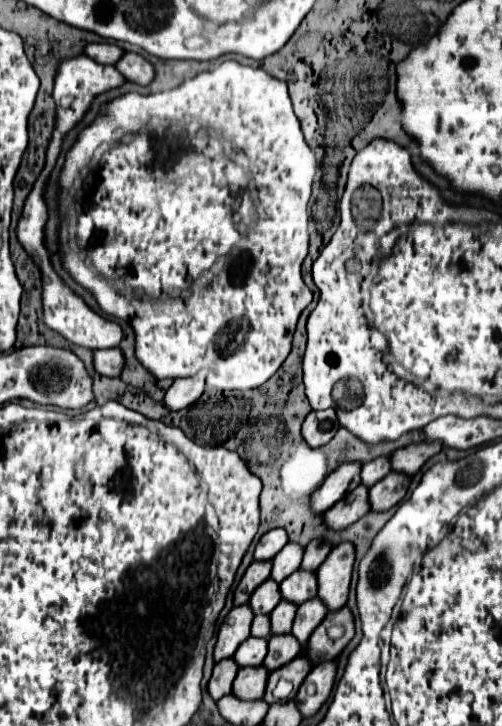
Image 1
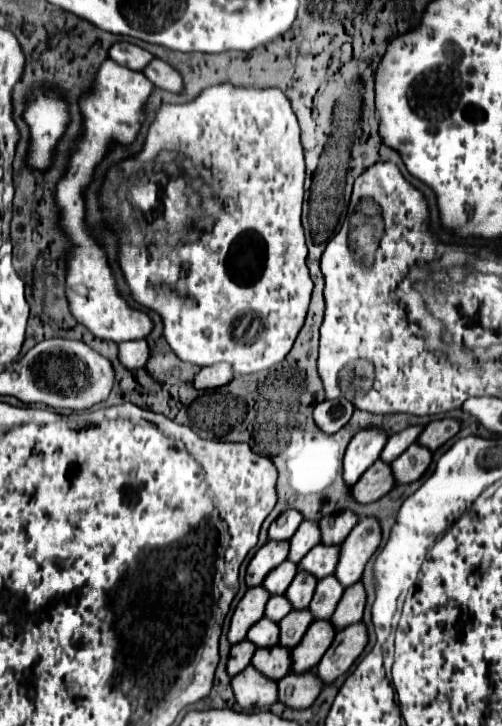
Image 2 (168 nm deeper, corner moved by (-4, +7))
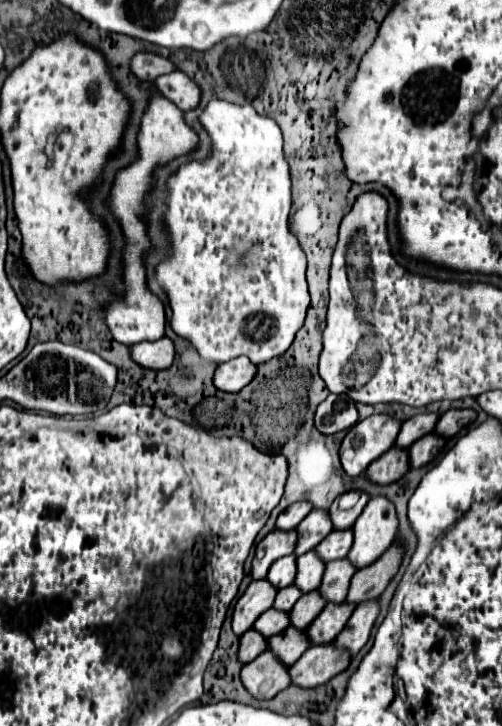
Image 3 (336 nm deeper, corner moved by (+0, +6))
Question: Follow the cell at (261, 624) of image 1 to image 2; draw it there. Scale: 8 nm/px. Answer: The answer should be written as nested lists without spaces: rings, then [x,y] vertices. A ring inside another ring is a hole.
[[[282,595],[282,597],[270,597],[268,603],[266,603],[266,617],[272,619],[274,623],[278,623],[280,619],[284,619],[288,613],[292,611],[292,607],[288,605],[288,599]]]

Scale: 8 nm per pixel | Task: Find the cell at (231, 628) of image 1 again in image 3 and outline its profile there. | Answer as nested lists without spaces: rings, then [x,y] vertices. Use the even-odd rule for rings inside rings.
[[[264,578],[264,580],[254,580],[248,590],[240,596],[240,600],[234,606],[232,614],[232,630],[242,636],[246,630],[254,626],[258,616],[272,608],[274,598],[278,590]]]

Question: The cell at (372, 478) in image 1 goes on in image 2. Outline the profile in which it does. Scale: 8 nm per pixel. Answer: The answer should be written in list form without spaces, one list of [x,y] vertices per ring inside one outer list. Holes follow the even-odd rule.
[[[408,427],[408,429],[404,429],[404,431],[392,435],[392,437],[388,439],[386,447],[384,447],[382,453],[380,453],[380,461],[392,463],[396,457],[400,457],[400,455],[416,441],[416,437],[420,435],[420,431],[422,431],[422,427]]]

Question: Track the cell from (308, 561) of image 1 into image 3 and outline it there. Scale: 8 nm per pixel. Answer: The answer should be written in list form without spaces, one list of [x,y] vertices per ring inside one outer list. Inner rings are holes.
[[[364,492],[364,494],[360,496],[358,504],[356,504],[356,506],[352,506],[350,510],[340,510],[338,502],[334,502],[334,504],[330,506],[330,516],[332,516],[334,528],[336,528],[336,530],[346,530],[346,528],[354,526],[356,518],[360,516],[360,512],[364,510],[364,506],[366,506],[366,502],[368,502],[368,500],[370,500],[370,498],[368,498],[368,494]]]

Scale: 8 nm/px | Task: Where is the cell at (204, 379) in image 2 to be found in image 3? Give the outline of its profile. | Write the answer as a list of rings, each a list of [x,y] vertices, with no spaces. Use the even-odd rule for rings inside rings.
[[[238,356],[218,366],[214,374],[214,386],[222,392],[240,392],[252,382],[258,368],[246,356]]]

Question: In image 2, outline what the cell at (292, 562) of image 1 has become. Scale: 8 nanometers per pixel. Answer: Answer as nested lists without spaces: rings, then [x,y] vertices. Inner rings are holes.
[[[304,521],[298,531],[292,535],[290,539],[290,553],[288,553],[288,561],[298,563],[312,547],[316,547],[320,543],[320,529],[318,523],[310,523]]]

